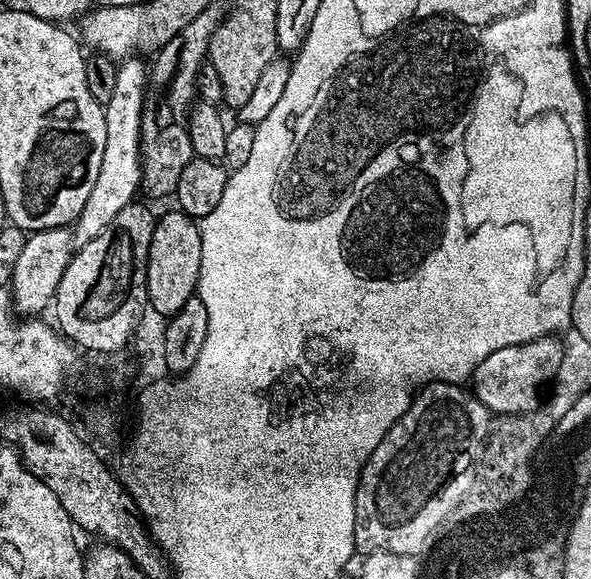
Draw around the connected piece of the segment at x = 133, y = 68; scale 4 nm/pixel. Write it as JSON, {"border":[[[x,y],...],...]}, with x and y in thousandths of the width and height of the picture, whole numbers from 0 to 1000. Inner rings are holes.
{"border":[[[217,98],[198,114],[200,140],[193,140],[193,161],[186,174],[174,180],[179,202],[179,257],[173,257],[173,285],[166,290],[166,307],[139,368],[132,368],[127,385],[120,387],[124,428],[151,420],[200,368],[232,342],[230,328],[240,323],[240,290],[237,285],[237,218],[244,193],[244,154],[250,147],[247,109],[232,98]]]}

